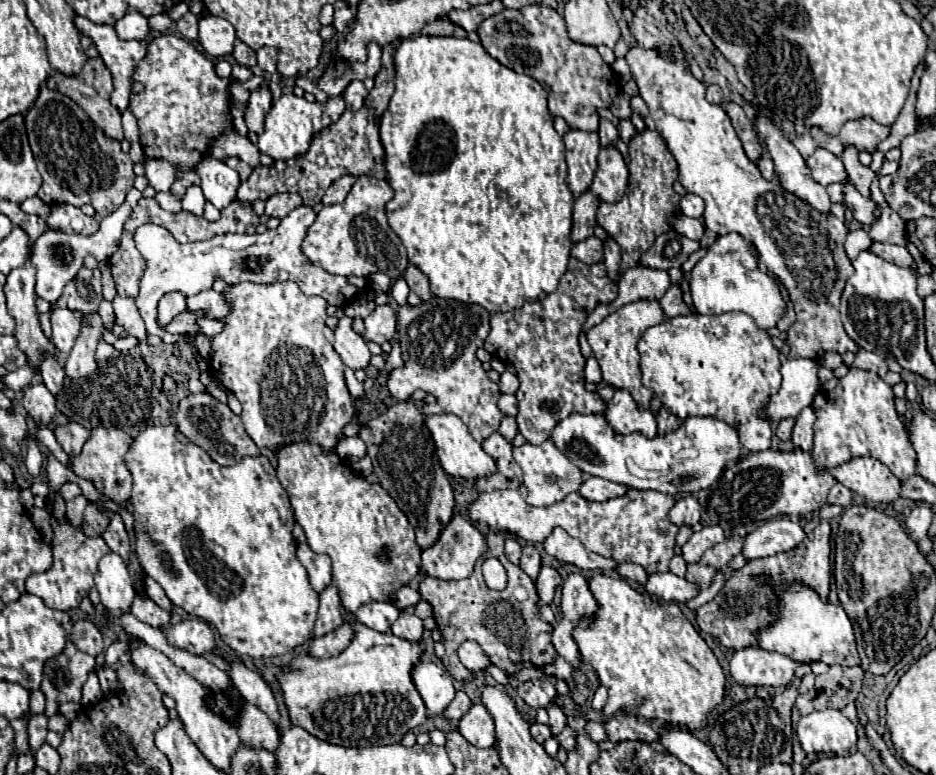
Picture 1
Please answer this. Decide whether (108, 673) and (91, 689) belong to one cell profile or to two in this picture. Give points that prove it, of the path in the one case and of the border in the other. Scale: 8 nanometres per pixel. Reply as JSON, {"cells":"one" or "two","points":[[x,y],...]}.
{"cells":"two","points":[[96,671],[99,682],[101,683],[101,688],[104,697]]}

